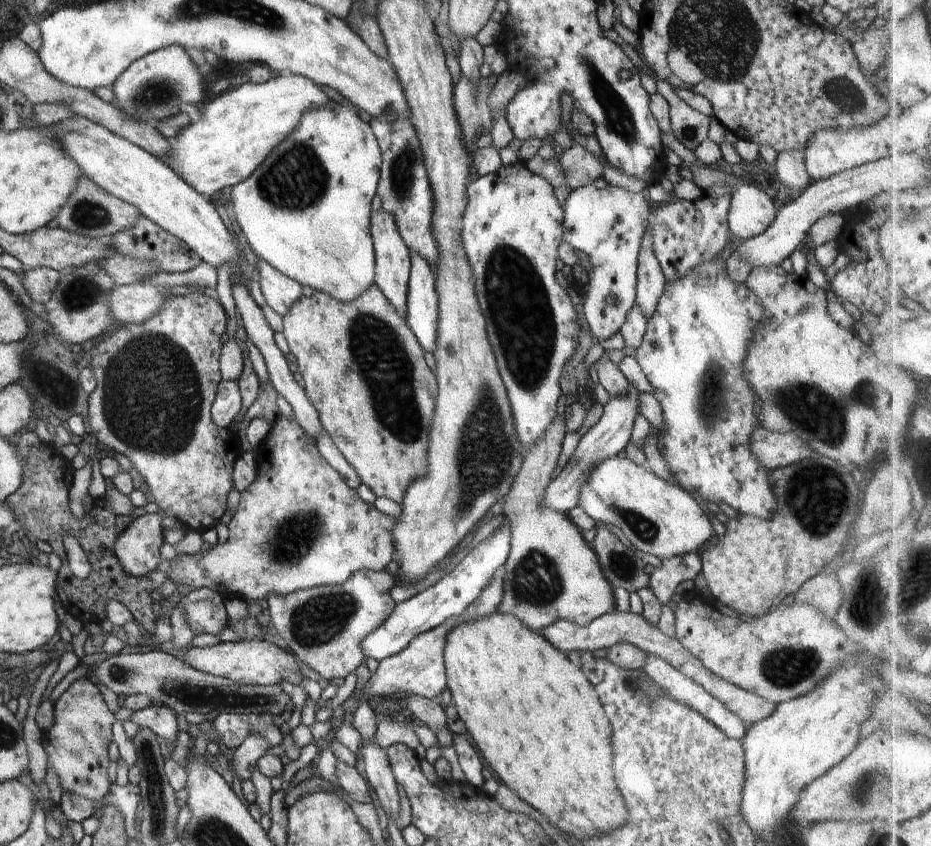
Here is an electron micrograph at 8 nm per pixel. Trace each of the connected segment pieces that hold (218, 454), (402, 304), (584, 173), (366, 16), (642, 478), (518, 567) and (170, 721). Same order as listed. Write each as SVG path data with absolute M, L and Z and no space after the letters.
M199 291L184 295L184 296L167 296L165 305L161 308L157 315L139 325L124 325L118 328L114 334L104 338L104 341L94 346L87 354L88 366L94 373L97 380L97 385L94 391L89 394L89 420L91 430L96 438L104 446L108 446L110 450L118 454L123 454L132 462L132 466L142 474L145 482L147 482L152 494L155 496L155 503L164 510L164 512L146 514L144 516L133 518L133 521L120 533L120 536L115 542L113 553L120 561L122 568L135 577L147 575L148 572L157 567L164 566L160 558L160 547L165 543L163 539L163 528L160 524L160 519L165 516L171 516L182 521L186 528L202 534L206 529L215 528L217 523L221 520L226 509L226 498L228 493L233 488L232 471L234 463L238 459L242 449L237 436L237 432L232 432L229 428L223 429L216 426L211 417L211 406L215 399L218 383L221 381L221 372L219 369L219 358L221 355L221 348L223 344L220 343L220 338L224 332L228 330L228 319L226 312L222 305L212 297L202 294Z
M382 207L371 212L369 229L375 252L375 285L385 294L385 297L394 305L395 311L402 317L406 316L407 284L411 271L411 256L408 247L398 232L393 216Z
M579 144L564 150L557 156L562 165L568 186L574 189L592 185L603 177L603 162Z
M353 2L345 18L345 23L368 45L374 54L388 60L387 46L374 15L361 11Z
M616 455L596 465L580 491L578 505L582 506L595 522L621 528L633 546L662 561L699 552L704 544L716 540L710 519L689 492L655 475L642 460L631 460L628 456L621 459Z
M556 416L550 428L535 445L528 450L516 473L512 486L503 498L503 516L509 523L511 539L508 560L500 570L504 587L503 601L497 608L498 613L515 616L523 625L535 631L553 625L556 621L570 621L580 626L588 626L602 615L615 611L615 598L611 584L604 578L596 553L582 537L581 529L568 515L547 507L543 503L543 492L552 480L558 466L558 456L564 440L565 422Z
M154 703L151 707L134 711L131 720L139 727L152 729L156 735L166 738L168 742L175 741L175 747L180 746L180 742L183 741L181 735L176 735L178 732L176 716L169 706Z

